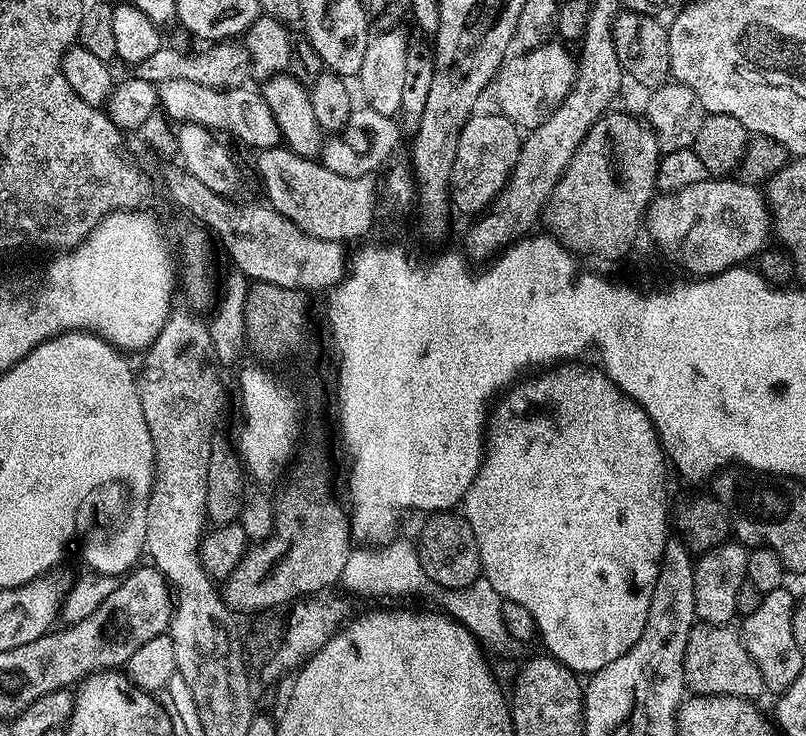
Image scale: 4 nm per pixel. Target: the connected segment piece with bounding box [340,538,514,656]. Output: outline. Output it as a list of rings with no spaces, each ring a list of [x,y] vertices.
[[[397,538],[382,545],[358,546],[348,553],[340,579],[341,585],[362,596],[420,596],[431,598],[439,611],[466,625],[489,651],[510,655],[514,641],[502,621],[503,597],[488,579],[481,576],[466,587],[442,588],[422,569],[419,549]]]

